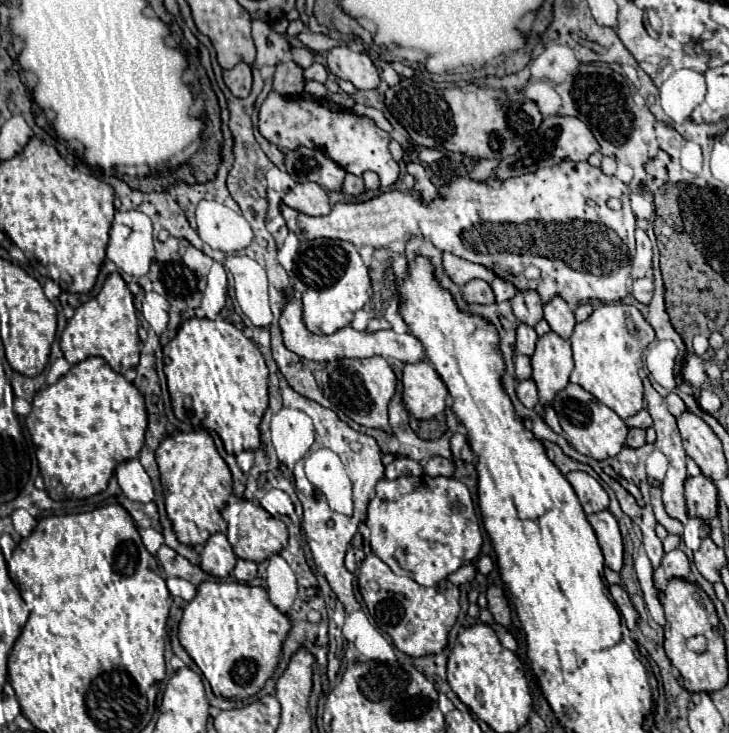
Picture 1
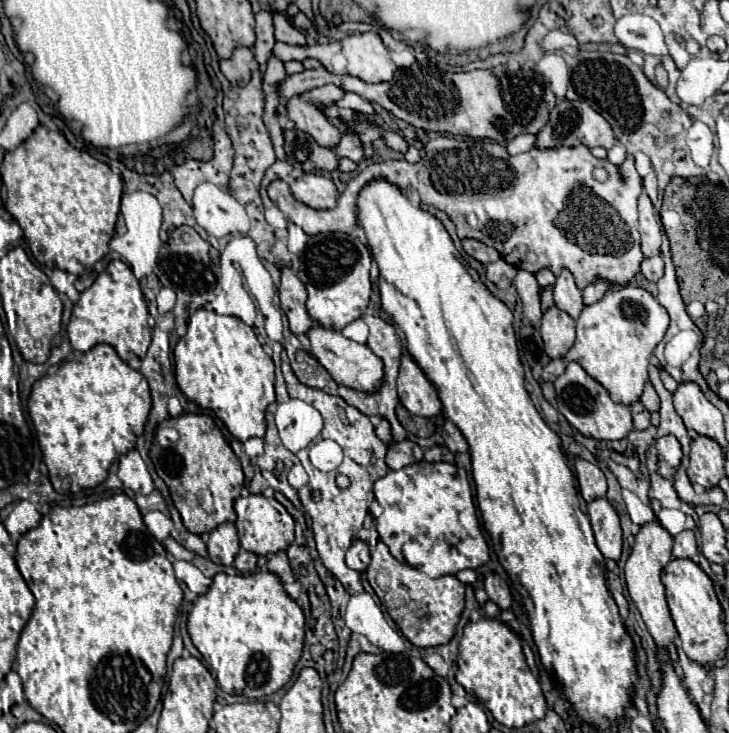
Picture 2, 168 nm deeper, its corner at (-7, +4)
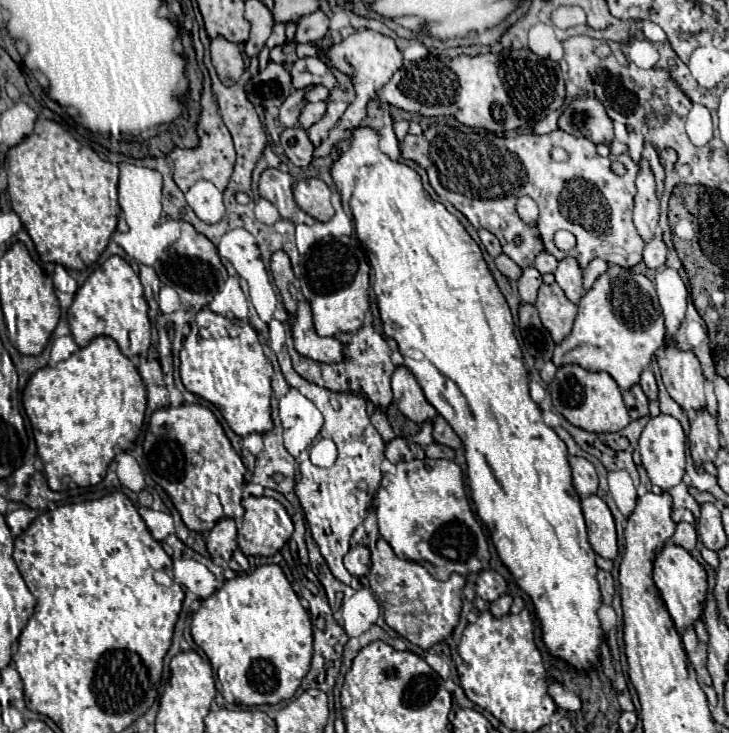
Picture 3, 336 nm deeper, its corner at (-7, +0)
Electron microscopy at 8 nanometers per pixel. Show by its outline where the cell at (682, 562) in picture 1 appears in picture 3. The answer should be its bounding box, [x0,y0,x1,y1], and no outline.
[672,523,696,551]

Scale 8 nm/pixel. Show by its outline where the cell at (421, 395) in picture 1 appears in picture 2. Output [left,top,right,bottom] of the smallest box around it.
[398,353,442,417]

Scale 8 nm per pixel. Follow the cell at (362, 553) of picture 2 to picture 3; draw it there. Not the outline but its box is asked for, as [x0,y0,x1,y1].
[344,545,370,577]

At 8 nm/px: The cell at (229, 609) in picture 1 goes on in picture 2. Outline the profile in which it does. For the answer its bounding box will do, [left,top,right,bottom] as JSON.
[188,571,304,699]

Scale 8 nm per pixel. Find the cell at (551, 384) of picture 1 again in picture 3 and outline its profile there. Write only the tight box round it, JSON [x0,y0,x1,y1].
[536,283,578,343]

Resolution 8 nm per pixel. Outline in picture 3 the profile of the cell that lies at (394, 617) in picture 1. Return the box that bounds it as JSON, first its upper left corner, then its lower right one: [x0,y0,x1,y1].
[366,539,464,649]

